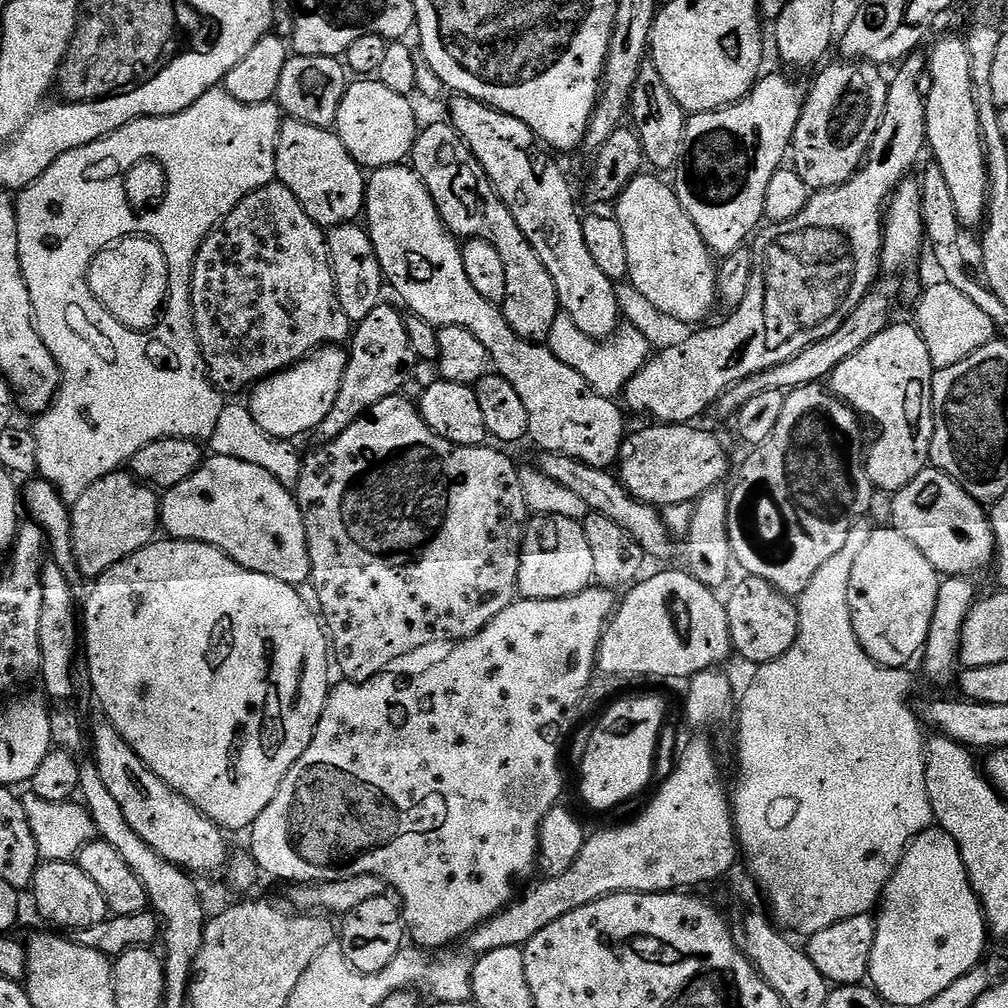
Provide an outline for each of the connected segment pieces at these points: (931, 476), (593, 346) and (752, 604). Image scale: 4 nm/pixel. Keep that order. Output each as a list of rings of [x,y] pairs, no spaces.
[[[931,466],[925,468],[902,491],[895,493],[891,500],[891,527],[906,534],[906,538],[910,538],[910,542],[914,542],[914,546],[926,554],[930,566],[934,566],[937,572],[948,578],[972,578],[975,572],[993,567],[997,559],[996,535],[992,532],[992,521],[985,505],[975,500],[958,481],[951,480],[945,472],[939,472]]]
[[[563,314],[556,317],[546,346],[559,360],[566,362],[566,366],[578,370],[578,374],[586,378],[594,392],[609,398],[619,397],[624,387],[634,378],[634,374],[638,374],[638,370],[642,370],[642,366],[650,359],[648,340],[638,329],[624,326],[607,340],[595,340],[582,334],[582,330],[574,326],[571,318]]]
[[[745,575],[744,581],[726,596],[726,607],[728,609],[728,621],[730,622],[730,638],[735,655],[742,659],[749,660],[752,666],[769,664],[794,642],[800,633],[800,609],[797,601],[791,596],[782,594],[766,578]]]

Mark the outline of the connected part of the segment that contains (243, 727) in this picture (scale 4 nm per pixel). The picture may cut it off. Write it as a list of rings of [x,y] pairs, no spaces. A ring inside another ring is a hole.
[[[157,538],[142,550],[130,554],[122,562],[110,566],[110,570],[106,570],[101,576],[95,577],[93,584],[96,585],[93,586],[88,601],[85,604],[83,601],[82,604],[82,652],[83,655],[84,652],[88,655],[88,676],[92,679],[92,688],[96,691],[96,696],[100,699],[105,714],[108,715],[105,716],[107,723],[113,724],[118,730],[118,734],[122,734],[122,738],[126,738],[126,742],[132,747],[134,754],[138,754],[138,758],[142,758],[142,762],[146,762],[146,766],[150,766],[150,770],[154,770],[154,774],[158,774],[158,778],[162,778],[162,782],[166,782],[166,786],[170,786],[178,794],[182,794],[182,798],[191,802],[202,815],[214,821],[219,828],[225,829],[229,833],[240,832],[243,828],[244,831],[251,829],[252,823],[258,818],[258,814],[262,814],[262,810],[266,810],[266,806],[270,806],[270,802],[274,802],[274,794],[278,794],[278,786],[282,786],[282,782],[286,778],[286,774],[290,774],[294,762],[298,762],[298,758],[302,758],[302,754],[306,754],[306,746],[310,746],[310,742],[314,738],[314,730],[322,718],[322,710],[326,706],[326,698],[330,691],[330,683],[328,684],[330,641],[321,617],[316,616],[313,611],[309,611],[293,585],[278,582],[278,578],[270,578],[270,574],[258,574],[254,570],[246,570],[237,560],[232,559],[227,552],[197,540]]]

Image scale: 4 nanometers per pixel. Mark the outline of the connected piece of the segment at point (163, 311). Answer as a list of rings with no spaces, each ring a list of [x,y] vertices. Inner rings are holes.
[[[217,86],[211,92],[202,94],[186,110],[182,110],[173,116],[144,116],[140,120],[130,122],[118,130],[114,130],[109,136],[101,140],[90,142],[86,146],[78,146],[78,150],[70,150],[62,154],[28,188],[23,189],[15,197],[15,209],[17,218],[18,254],[21,264],[21,274],[25,284],[29,288],[29,296],[35,312],[35,324],[42,342],[46,344],[60,366],[62,382],[56,395],[55,403],[44,413],[37,415],[34,422],[36,441],[38,442],[38,472],[43,479],[55,483],[60,497],[69,502],[75,502],[85,490],[98,478],[106,478],[106,474],[121,471],[132,459],[142,446],[150,446],[150,442],[165,440],[171,436],[181,436],[184,440],[205,442],[210,440],[211,451],[222,457],[238,458],[239,461],[251,462],[254,466],[262,466],[288,489],[295,489],[301,474],[303,457],[298,454],[295,443],[289,440],[278,439],[276,436],[268,436],[256,421],[249,407],[228,406],[224,409],[225,393],[221,392],[212,379],[208,376],[208,369],[204,366],[204,355],[200,353],[200,343],[196,337],[196,327],[192,317],[192,267],[196,261],[198,250],[202,242],[211,232],[217,231],[223,225],[224,219],[232,213],[234,206],[242,202],[254,190],[273,183],[276,180],[276,143],[282,123],[282,109],[279,104],[269,102],[267,104],[243,104],[238,98],[225,92],[223,87]],[[140,164],[156,164],[157,169],[164,172],[164,180],[168,185],[164,188],[164,198],[159,201],[155,210],[142,210],[139,212],[126,200],[124,190],[134,188],[136,176],[134,170],[138,170]]]

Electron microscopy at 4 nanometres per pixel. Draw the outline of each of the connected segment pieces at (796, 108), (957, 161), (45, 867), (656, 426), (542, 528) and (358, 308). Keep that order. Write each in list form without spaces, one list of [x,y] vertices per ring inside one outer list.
[[[772,72],[769,76],[768,73],[761,75],[737,104],[727,104],[717,112],[693,112],[688,116],[682,158],[674,172],[674,187],[686,214],[690,214],[694,226],[698,226],[702,238],[708,243],[708,249],[717,257],[729,256],[734,254],[734,250],[745,247],[753,233],[761,227],[766,206],[766,186],[770,186],[770,178],[774,178],[789,155],[794,130],[807,98],[808,88],[805,85],[780,72]]]
[[[944,36],[928,56],[927,75],[932,76],[932,85],[927,85],[924,109],[926,110],[927,147],[931,159],[939,165],[946,183],[950,186],[958,218],[965,229],[979,229],[988,215],[988,159],[984,154],[984,138],[980,129],[978,106],[976,105],[976,88],[972,84],[970,72],[970,50],[963,39],[956,36]]]
[[[45,860],[37,867],[30,895],[36,899],[36,908],[57,929],[75,930],[86,926],[98,926],[108,919],[108,903],[98,890],[98,885],[80,869],[79,863],[70,860]]]
[[[652,422],[649,423],[649,428],[644,428],[641,432],[636,432],[627,437],[625,441],[625,448],[621,452],[621,458],[618,462],[618,475],[621,482],[624,484],[624,489],[628,491],[634,498],[638,498],[646,502],[647,504],[654,504],[659,506],[661,509],[669,508],[675,504],[686,504],[689,502],[695,502],[704,496],[710,489],[717,486],[723,485],[725,482],[724,475],[728,472],[728,452],[724,449],[724,444],[715,436],[712,432],[707,432],[704,428],[696,428],[700,426],[693,426],[691,423],[687,424],[665,424],[663,422]]]
[[[533,515],[524,530],[518,570],[519,595],[526,600],[557,600],[584,592],[594,580],[594,558],[581,521]]]
[[[363,223],[339,224],[327,229],[328,257],[334,274],[334,286],[338,290],[338,303],[346,318],[353,325],[361,324],[385,299],[386,281],[384,271],[378,262],[374,242]]]

